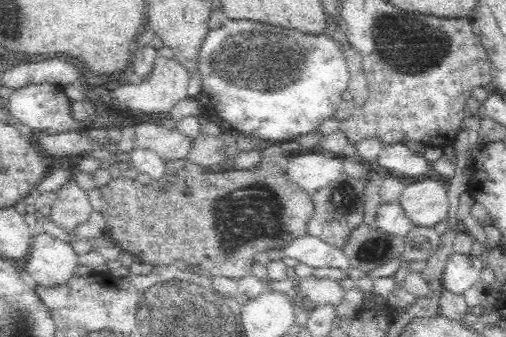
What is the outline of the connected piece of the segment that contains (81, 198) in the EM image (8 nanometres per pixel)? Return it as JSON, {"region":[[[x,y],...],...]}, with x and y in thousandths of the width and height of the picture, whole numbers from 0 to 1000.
{"region":[[[144,528],[109,570],[111,596],[95,638],[107,668],[142,682],[178,650],[184,617],[172,570]]]}

